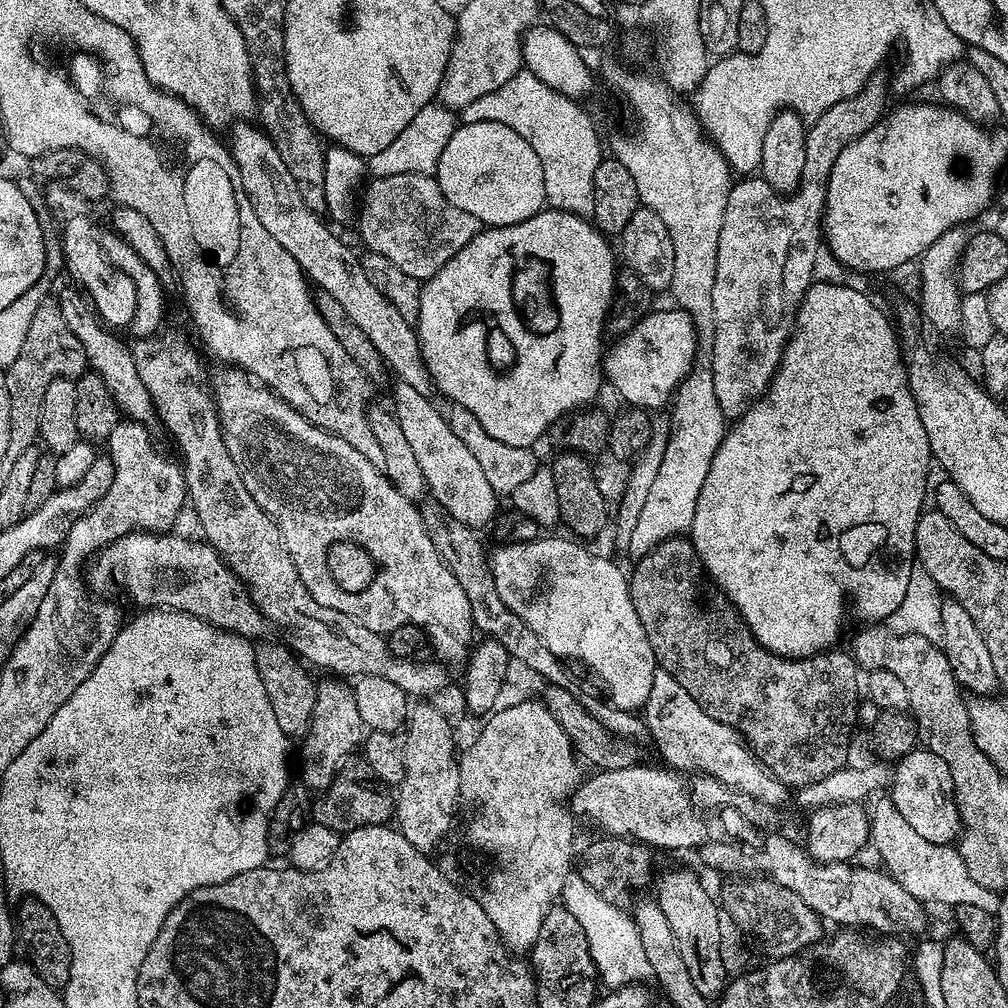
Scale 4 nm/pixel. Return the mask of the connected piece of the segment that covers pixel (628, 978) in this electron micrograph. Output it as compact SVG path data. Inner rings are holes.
M579 874L566 878L560 891L559 903L566 910L570 910L574 918L578 918L578 926L582 926L584 931L590 964L596 967L595 975L605 989L611 990L622 988L627 984L638 984L647 981L652 976L650 959L646 958L646 953L642 948L638 926L623 907L611 904L602 898L602 895L587 885Z

